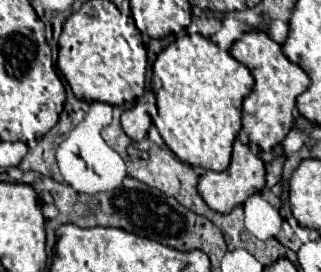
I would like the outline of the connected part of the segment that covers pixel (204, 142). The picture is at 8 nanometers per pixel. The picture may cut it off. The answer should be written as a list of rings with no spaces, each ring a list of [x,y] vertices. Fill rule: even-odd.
[[[185,34],[169,44],[153,63],[153,92],[157,96],[158,116],[153,124],[171,152],[189,166],[201,166],[205,170],[227,170],[231,162],[233,142],[241,130],[241,102],[251,92],[255,80],[249,68],[237,62],[227,50],[217,48],[209,38],[201,34]]]

